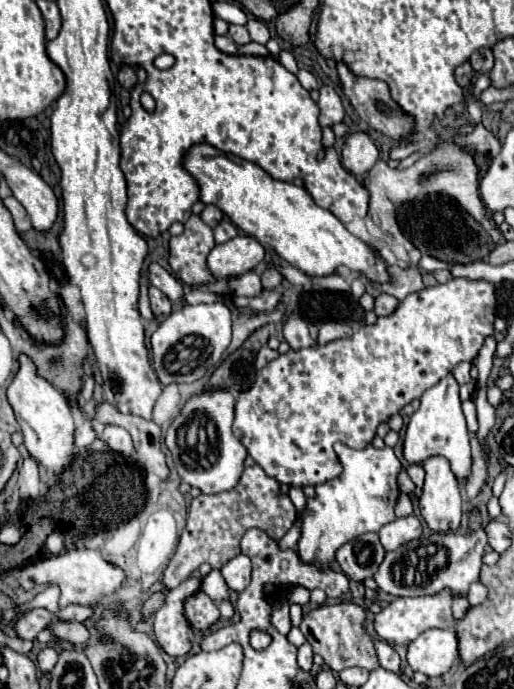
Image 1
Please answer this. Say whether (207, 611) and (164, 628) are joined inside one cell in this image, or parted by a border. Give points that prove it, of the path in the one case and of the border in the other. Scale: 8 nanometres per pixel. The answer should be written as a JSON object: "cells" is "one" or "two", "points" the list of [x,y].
{"cells":"two","points":[[193,631],[184,615],[184,601],[188,597],[192,597],[200,589]]}

